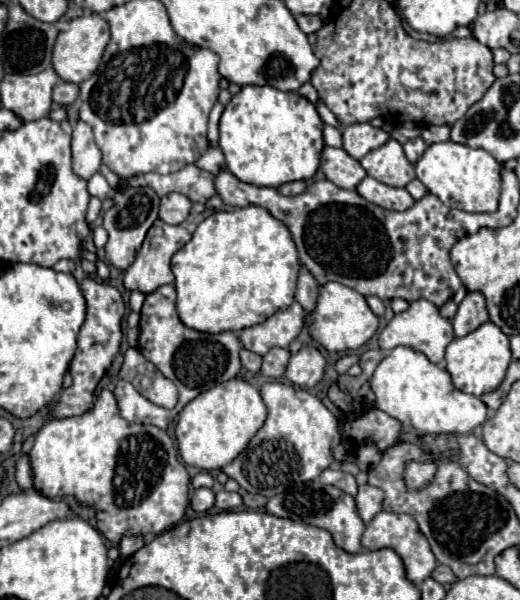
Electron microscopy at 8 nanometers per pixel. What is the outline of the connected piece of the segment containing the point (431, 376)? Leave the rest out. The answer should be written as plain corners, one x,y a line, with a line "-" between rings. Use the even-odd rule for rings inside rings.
394,348
374,370
370,388
376,394
376,406
404,426
422,434
470,434
486,422
486,406
480,398
454,388
450,374
432,364
424,354
412,348

